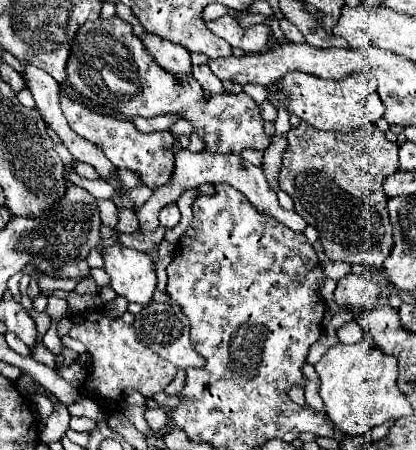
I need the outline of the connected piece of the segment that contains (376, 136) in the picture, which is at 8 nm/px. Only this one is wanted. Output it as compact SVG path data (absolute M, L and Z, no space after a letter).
M301 121L295 129L287 133L289 147L283 153L283 165L279 183L281 189L293 199L295 211L319 233L319 241L323 245L325 255L331 261L345 261L349 265L363 263L367 267L381 267L389 257L393 247L393 231L389 223L387 199L383 191L385 177L397 173L397 145L389 143L385 135L377 129L377 125L367 125L355 129L353 133L325 133L305 125Z

